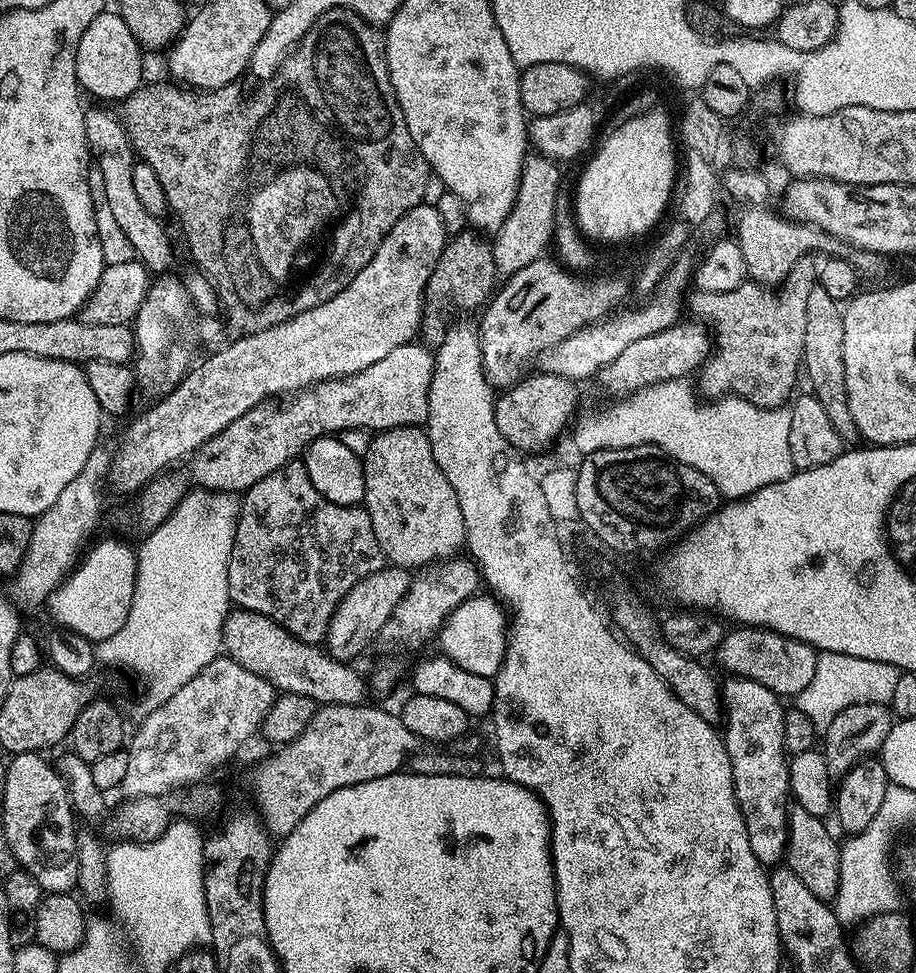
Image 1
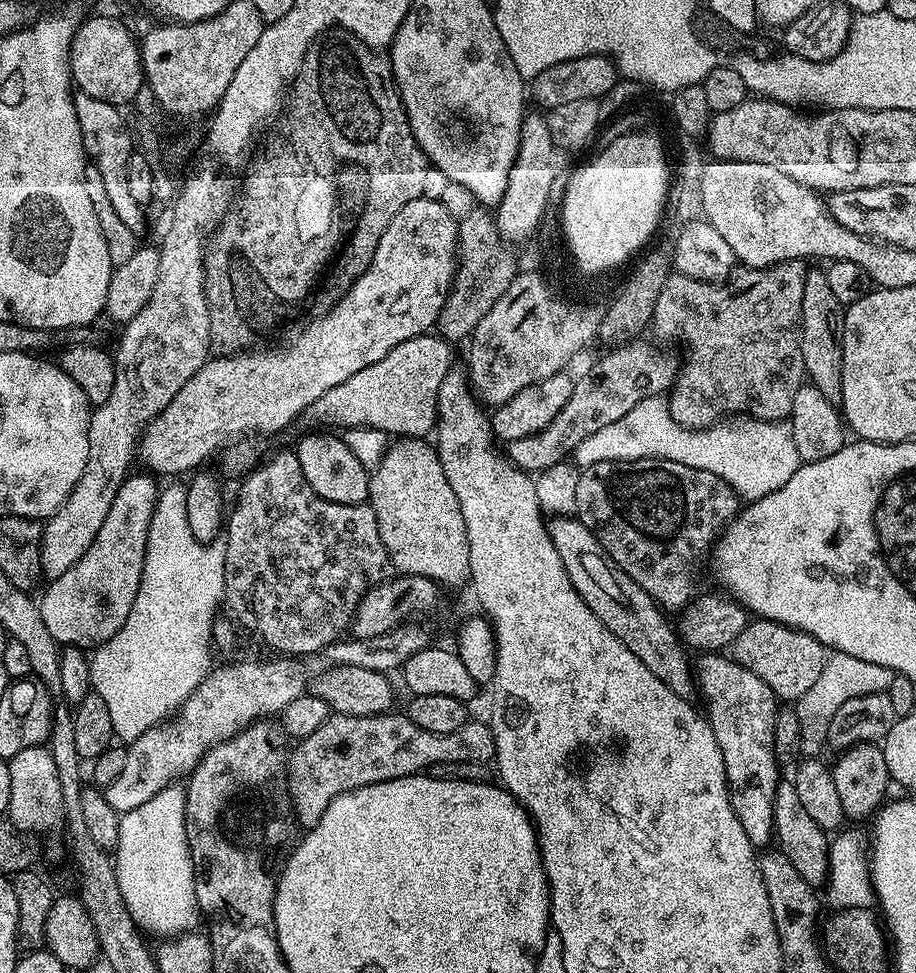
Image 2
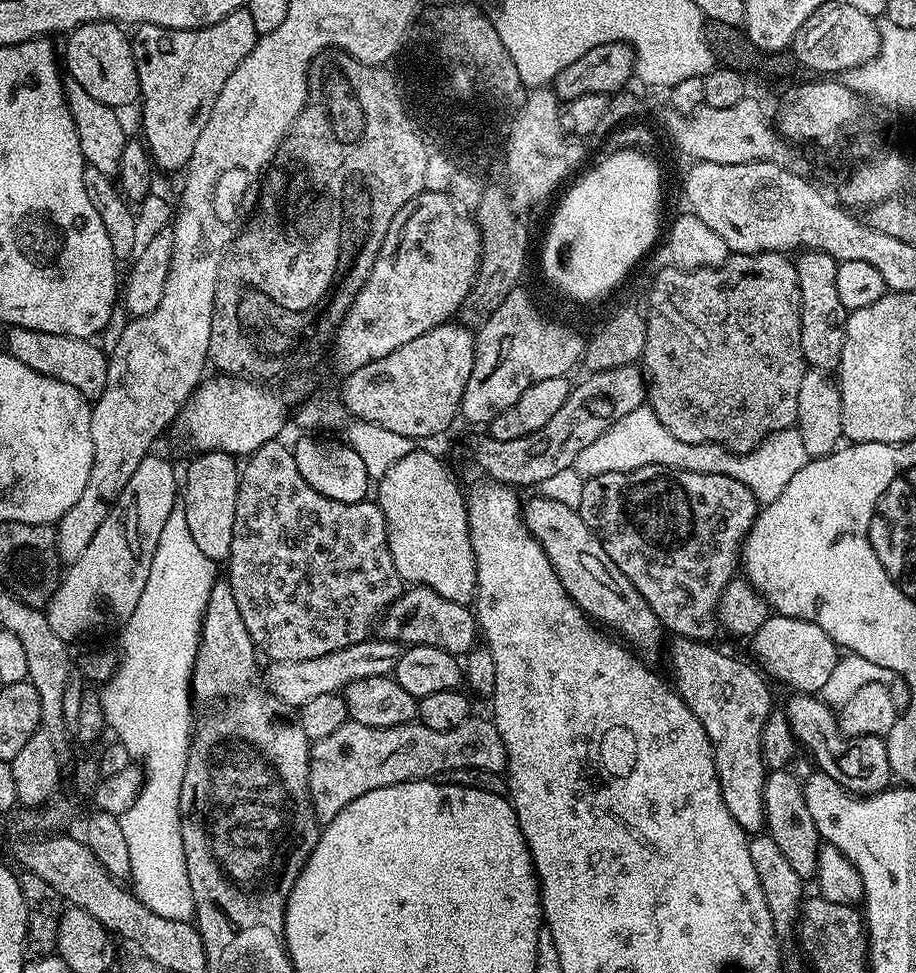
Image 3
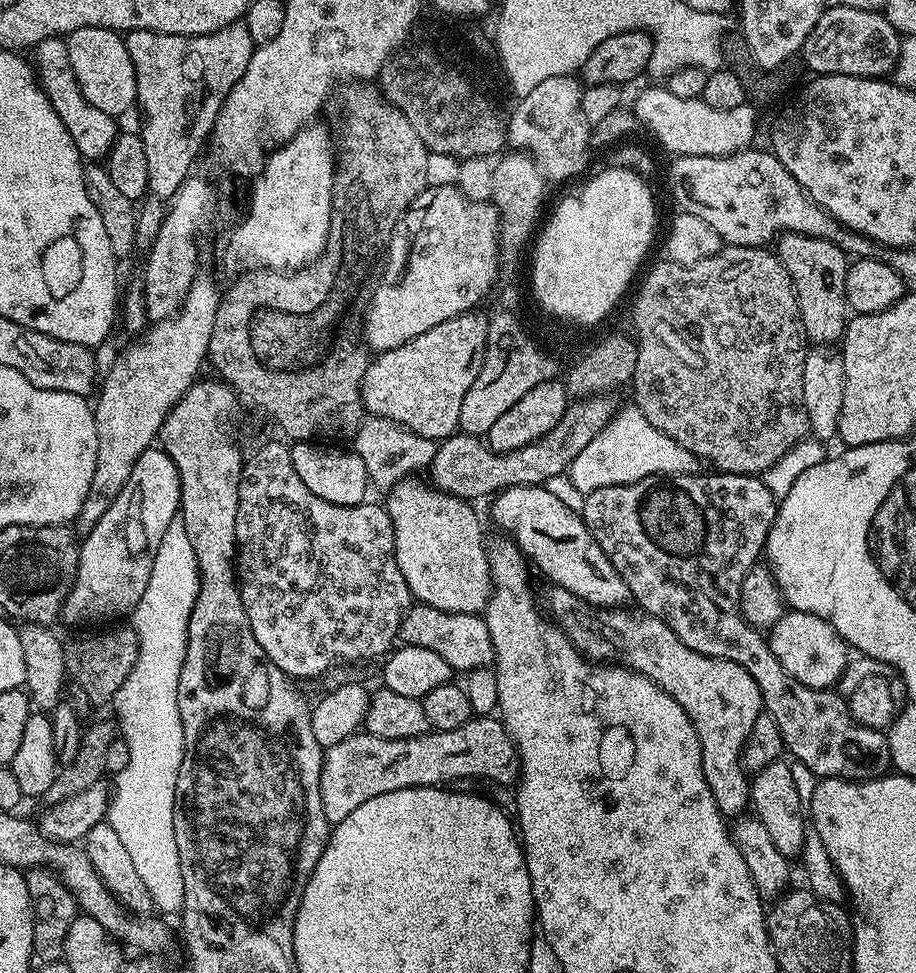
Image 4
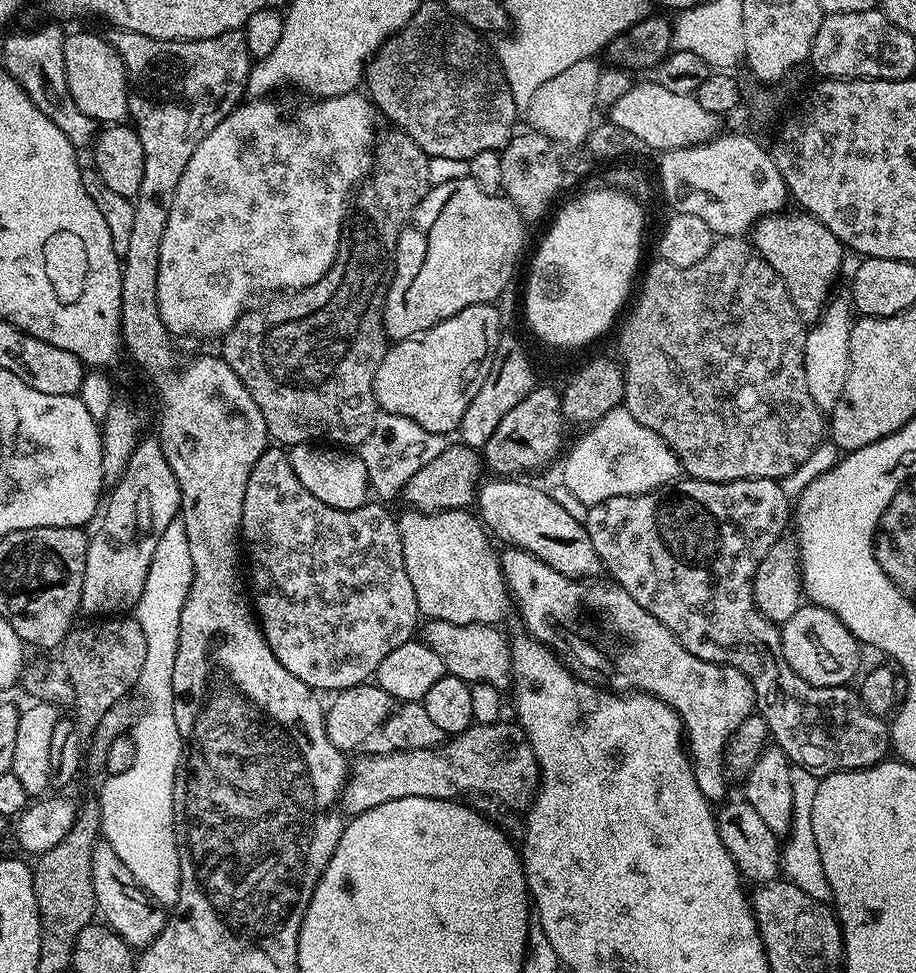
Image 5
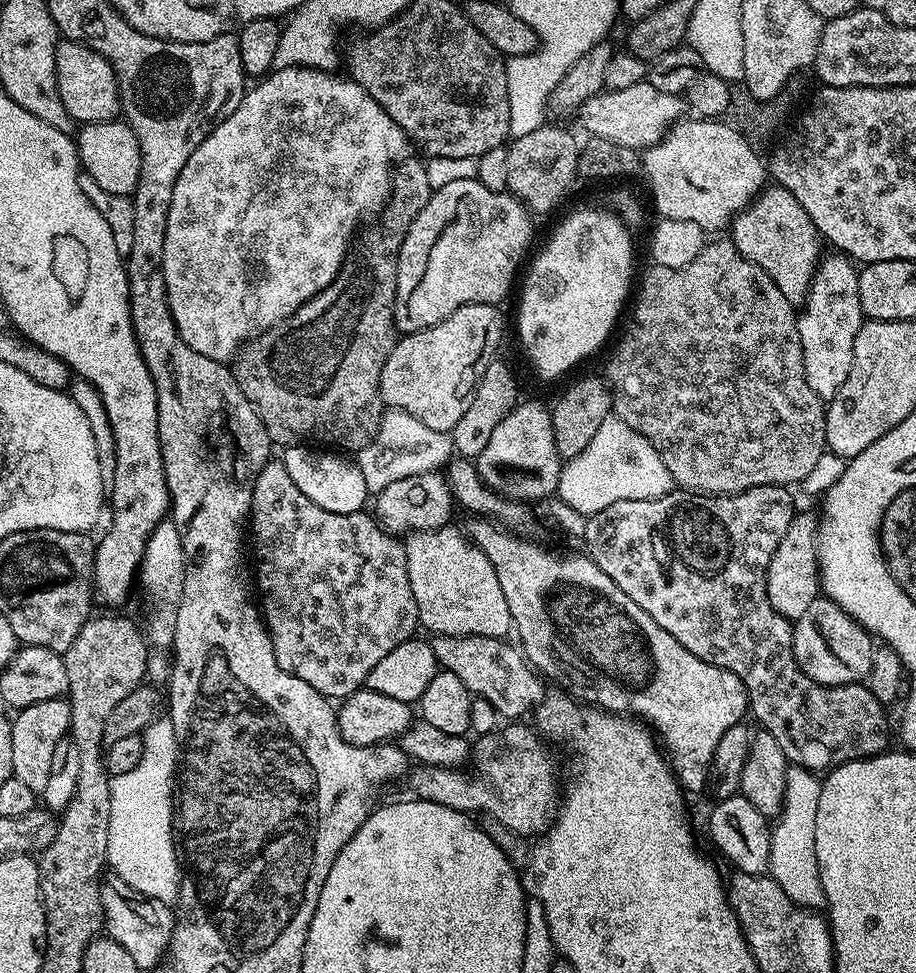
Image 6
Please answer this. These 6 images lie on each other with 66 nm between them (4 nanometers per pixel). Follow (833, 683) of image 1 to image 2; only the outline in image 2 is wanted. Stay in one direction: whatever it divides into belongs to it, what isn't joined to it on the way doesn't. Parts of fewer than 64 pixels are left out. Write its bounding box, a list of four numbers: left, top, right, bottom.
[795,652,893,754]

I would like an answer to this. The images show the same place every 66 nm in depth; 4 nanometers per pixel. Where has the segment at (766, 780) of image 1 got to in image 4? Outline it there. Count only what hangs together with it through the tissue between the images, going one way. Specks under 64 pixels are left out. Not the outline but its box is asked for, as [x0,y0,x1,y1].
[547,586,764,818]

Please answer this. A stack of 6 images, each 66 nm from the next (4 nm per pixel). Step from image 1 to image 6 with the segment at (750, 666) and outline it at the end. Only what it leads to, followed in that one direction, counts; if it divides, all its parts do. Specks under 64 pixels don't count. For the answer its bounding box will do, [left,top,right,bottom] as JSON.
[792,598,873,686]

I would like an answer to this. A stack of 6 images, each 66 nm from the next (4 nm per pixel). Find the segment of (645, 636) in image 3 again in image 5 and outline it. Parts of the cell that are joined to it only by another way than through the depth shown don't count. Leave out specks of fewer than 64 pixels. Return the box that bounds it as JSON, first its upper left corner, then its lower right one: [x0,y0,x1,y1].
[474,478,603,579]

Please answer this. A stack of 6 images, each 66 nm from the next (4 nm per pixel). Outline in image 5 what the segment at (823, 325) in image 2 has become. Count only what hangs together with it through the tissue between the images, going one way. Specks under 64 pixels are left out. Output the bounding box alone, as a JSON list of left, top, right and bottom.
[750,210,846,326]

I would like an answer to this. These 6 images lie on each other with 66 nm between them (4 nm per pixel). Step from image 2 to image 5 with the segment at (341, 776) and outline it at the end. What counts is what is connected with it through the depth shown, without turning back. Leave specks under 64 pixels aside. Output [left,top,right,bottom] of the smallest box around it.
[342,723,540,817]

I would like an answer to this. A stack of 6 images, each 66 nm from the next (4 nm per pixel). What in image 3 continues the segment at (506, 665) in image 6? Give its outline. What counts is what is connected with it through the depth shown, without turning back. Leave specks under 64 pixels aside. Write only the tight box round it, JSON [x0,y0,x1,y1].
[378,587,478,658]

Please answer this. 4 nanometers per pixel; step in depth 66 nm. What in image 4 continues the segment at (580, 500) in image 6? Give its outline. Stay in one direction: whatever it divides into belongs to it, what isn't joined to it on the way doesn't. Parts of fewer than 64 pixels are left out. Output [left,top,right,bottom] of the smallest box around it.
[566,406,701,494]

